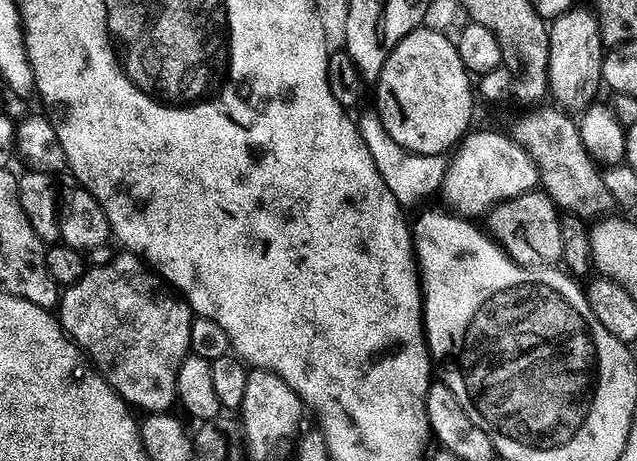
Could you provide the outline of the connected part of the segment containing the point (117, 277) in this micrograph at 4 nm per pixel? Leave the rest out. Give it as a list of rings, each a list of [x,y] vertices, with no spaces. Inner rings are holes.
[[[120,252],[110,260],[108,264],[101,266],[93,266],[85,269],[84,274],[80,279],[67,287],[59,295],[58,298],[58,317],[64,331],[68,333],[69,338],[80,347],[81,351],[86,355],[87,361],[91,362],[97,370],[100,371],[102,377],[107,380],[112,389],[128,403],[129,407],[137,408],[141,406],[144,412],[168,412],[173,409],[174,403],[177,401],[176,396],[176,381],[178,380],[178,368],[184,363],[185,358],[190,353],[190,324],[194,317],[191,306],[177,291],[173,290],[151,266],[148,265],[144,259],[139,258],[136,254],[131,252]]]

